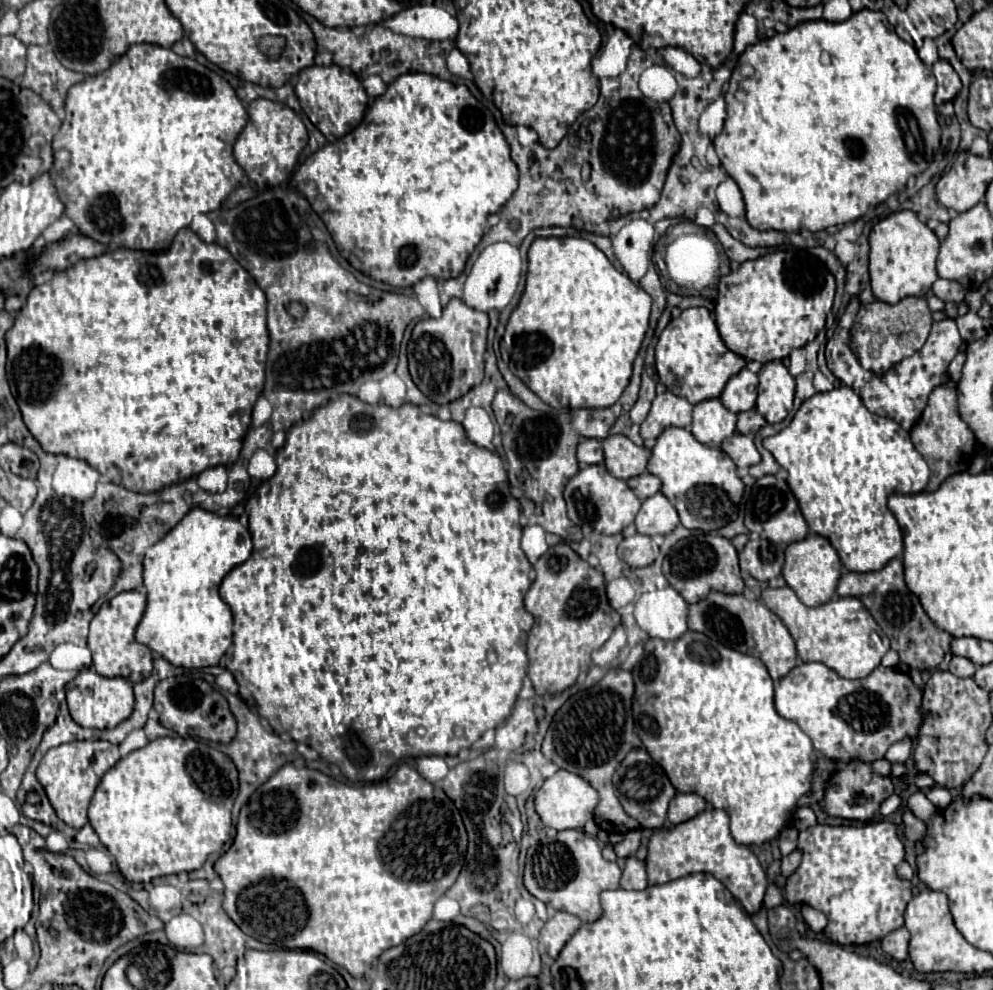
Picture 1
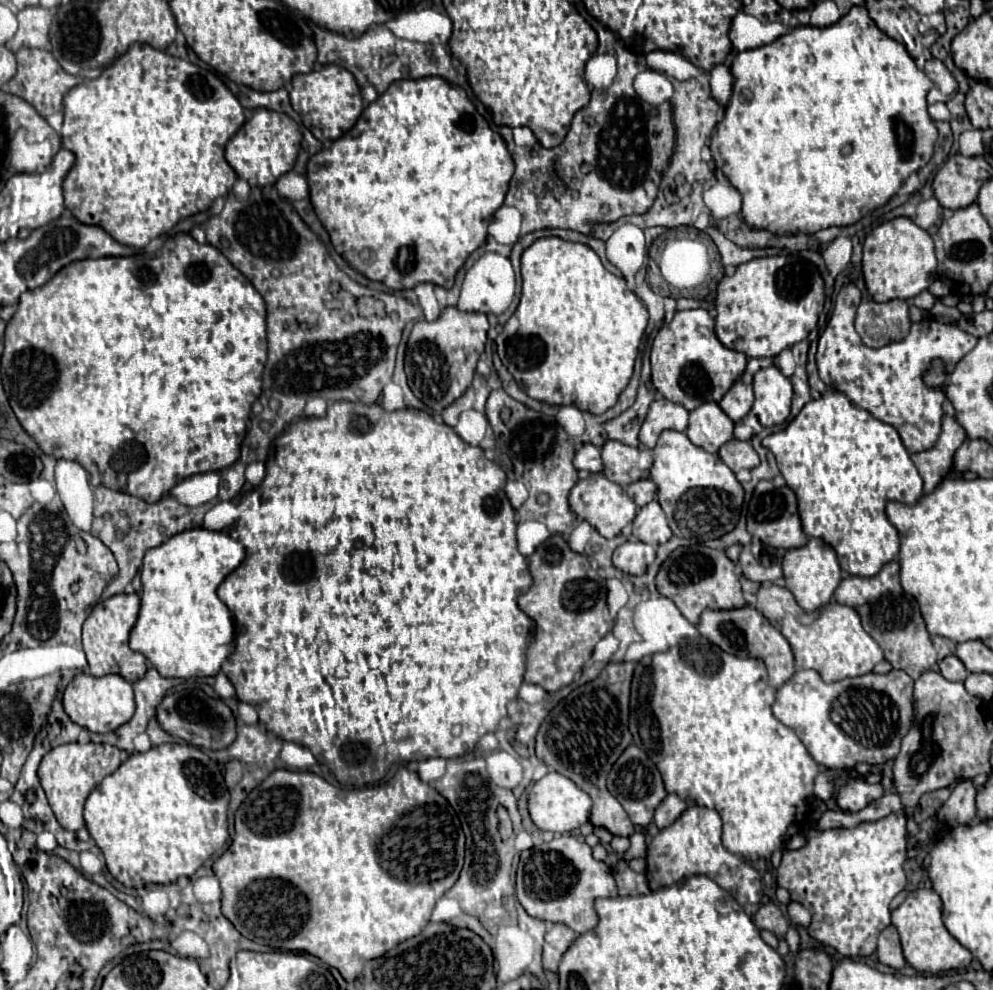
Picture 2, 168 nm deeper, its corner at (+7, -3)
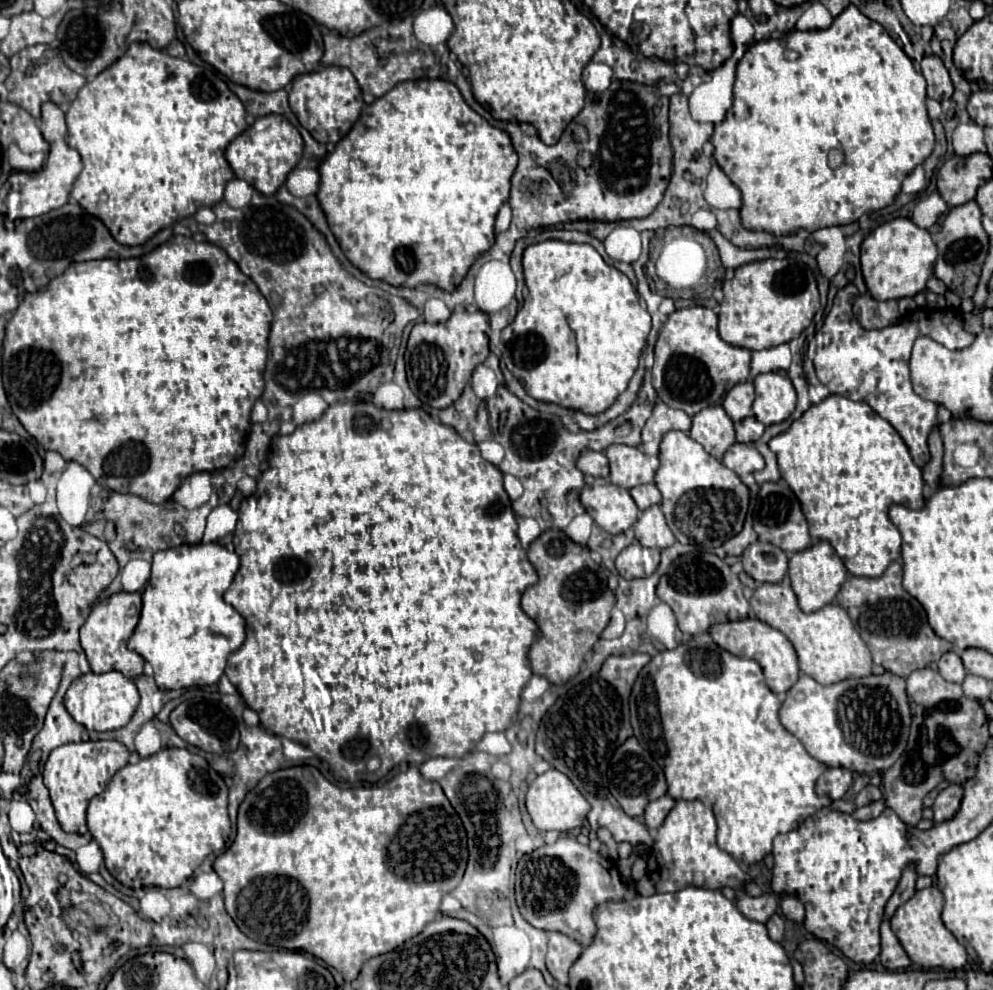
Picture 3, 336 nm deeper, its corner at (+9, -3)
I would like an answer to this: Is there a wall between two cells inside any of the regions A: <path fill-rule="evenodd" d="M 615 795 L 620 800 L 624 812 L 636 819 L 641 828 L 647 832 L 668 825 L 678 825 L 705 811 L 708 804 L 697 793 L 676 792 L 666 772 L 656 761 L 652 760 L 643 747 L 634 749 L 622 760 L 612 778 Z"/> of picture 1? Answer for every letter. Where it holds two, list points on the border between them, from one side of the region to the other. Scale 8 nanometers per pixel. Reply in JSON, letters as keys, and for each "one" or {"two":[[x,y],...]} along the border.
{"A":{"two":[[676,792],[668,803],[666,812],[667,822]]}}

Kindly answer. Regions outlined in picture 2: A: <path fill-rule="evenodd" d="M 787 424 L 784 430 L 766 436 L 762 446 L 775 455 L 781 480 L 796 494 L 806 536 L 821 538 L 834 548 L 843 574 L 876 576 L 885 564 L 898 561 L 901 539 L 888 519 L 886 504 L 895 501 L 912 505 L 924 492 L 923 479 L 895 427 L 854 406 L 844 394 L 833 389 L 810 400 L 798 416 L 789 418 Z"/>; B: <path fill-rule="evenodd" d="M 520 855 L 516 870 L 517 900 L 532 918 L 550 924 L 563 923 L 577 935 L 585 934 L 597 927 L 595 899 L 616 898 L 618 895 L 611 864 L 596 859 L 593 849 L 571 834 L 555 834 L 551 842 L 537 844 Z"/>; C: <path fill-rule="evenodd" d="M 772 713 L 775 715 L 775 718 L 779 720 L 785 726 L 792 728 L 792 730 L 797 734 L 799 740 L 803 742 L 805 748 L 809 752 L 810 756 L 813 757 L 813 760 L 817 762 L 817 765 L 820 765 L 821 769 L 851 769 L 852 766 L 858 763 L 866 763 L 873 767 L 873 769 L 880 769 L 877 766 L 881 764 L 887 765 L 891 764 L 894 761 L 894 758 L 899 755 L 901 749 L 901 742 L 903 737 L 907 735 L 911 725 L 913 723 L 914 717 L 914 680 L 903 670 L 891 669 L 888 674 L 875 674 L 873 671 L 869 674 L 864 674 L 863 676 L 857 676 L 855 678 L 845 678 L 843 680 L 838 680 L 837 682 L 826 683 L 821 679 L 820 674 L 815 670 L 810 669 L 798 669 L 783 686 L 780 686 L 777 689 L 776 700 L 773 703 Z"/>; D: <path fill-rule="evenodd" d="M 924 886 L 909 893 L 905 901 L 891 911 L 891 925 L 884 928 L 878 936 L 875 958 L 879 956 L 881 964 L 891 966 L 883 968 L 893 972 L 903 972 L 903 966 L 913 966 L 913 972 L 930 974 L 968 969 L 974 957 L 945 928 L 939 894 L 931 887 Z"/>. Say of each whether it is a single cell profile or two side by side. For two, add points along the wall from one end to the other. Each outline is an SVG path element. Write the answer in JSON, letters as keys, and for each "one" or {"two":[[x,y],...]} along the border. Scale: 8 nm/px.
{"A":"one","B":"one","C":"one","D":{"two":[[891,925],[896,929],[901,951],[907,965]]}}

